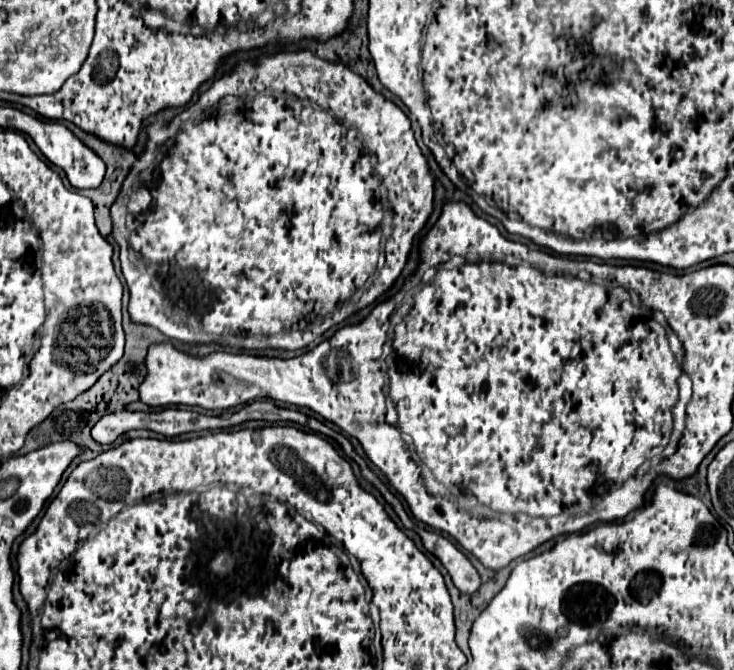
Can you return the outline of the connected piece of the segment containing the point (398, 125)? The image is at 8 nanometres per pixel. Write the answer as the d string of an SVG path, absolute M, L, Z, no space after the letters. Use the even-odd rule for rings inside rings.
M310 51L268 55L258 61L240 63L230 75L224 75L222 79L214 81L212 87L200 95L198 103L190 105L178 117L182 117L182 123L180 123L182 131L178 135L174 135L174 139L172 139L172 123L170 123L170 127L152 125L148 129L150 139L148 139L146 151L154 154L141 154L133 163L131 170L144 171L138 173L138 179L132 179L128 175L128 179L122 187L122 195L120 195L118 203L112 207L114 217L118 215L122 205L124 205L124 209L128 209L128 215L124 217L124 231L118 231L118 225L116 225L114 237L118 239L118 243L122 247L120 261L122 261L122 275L130 289L128 311L130 311L132 321L152 325L152 327L160 329L166 337L180 339L184 343L210 343L212 341L212 343L230 345L236 349L298 351L298 349L310 345L316 337L320 337L332 325L344 321L358 309L370 305L378 295L382 295L396 281L396 277L404 269L404 263L412 249L414 237L420 233L420 229L426 225L426 221L432 213L434 179L430 175L426 157L422 155L420 147L416 145L414 131L410 127L410 119L404 115L404 111L400 107L396 107L392 101L388 101L380 93L376 93L360 75L356 75L354 71L350 71L344 65L334 65L324 59L318 59ZM212 93L226 93L226 95L222 95L218 101L212 101L214 99ZM378 181L386 189L388 209L394 211L394 223L392 223L394 227L392 227L392 235L386 239L386 245L384 245L384 265L380 267L380 275L376 271L378 271L378 253L380 253L382 211L374 205L374 187L378 187L376 185Z

